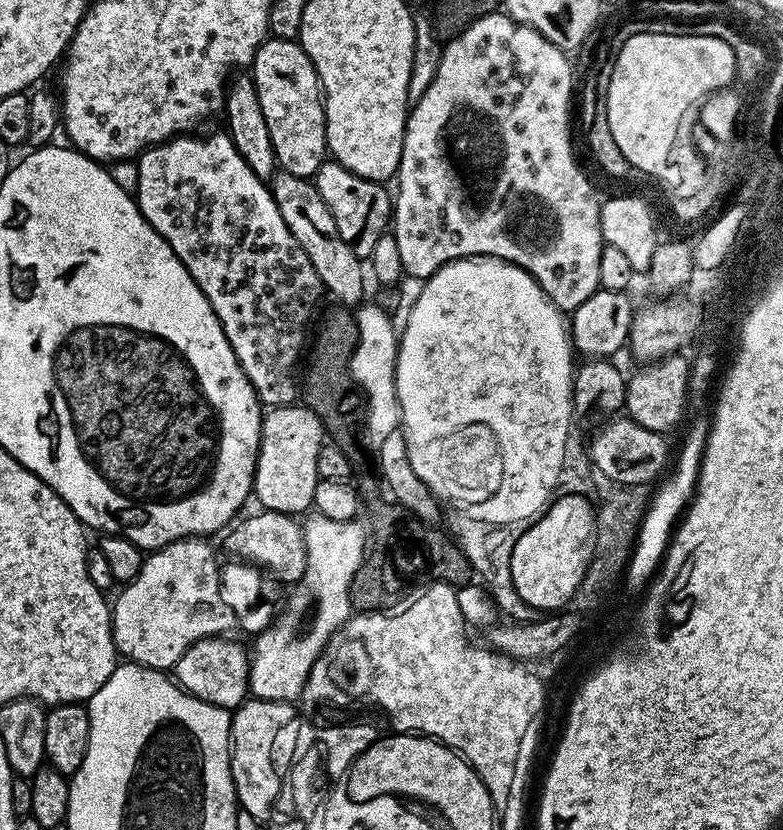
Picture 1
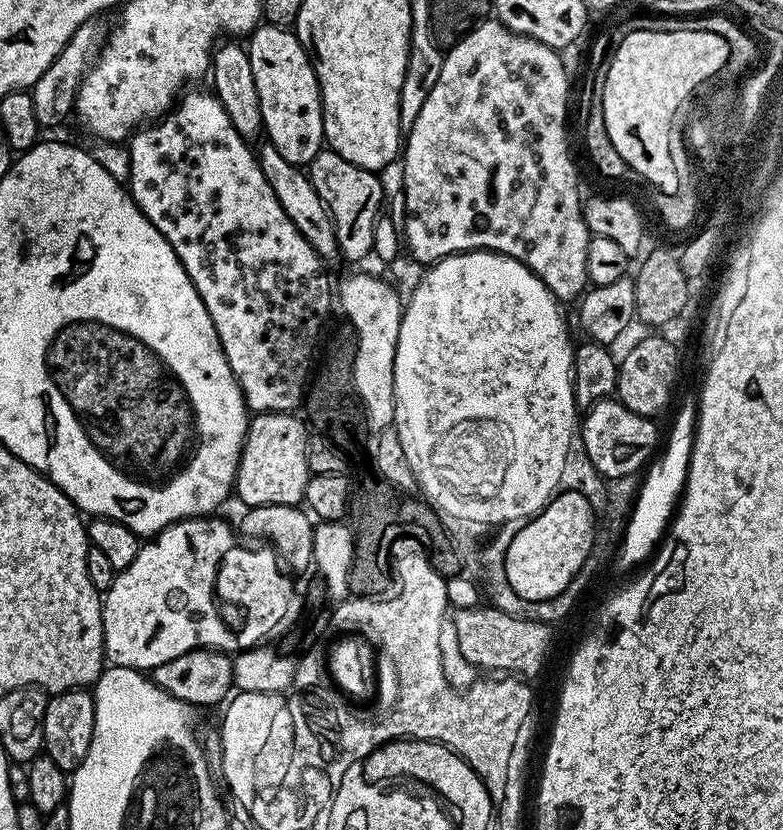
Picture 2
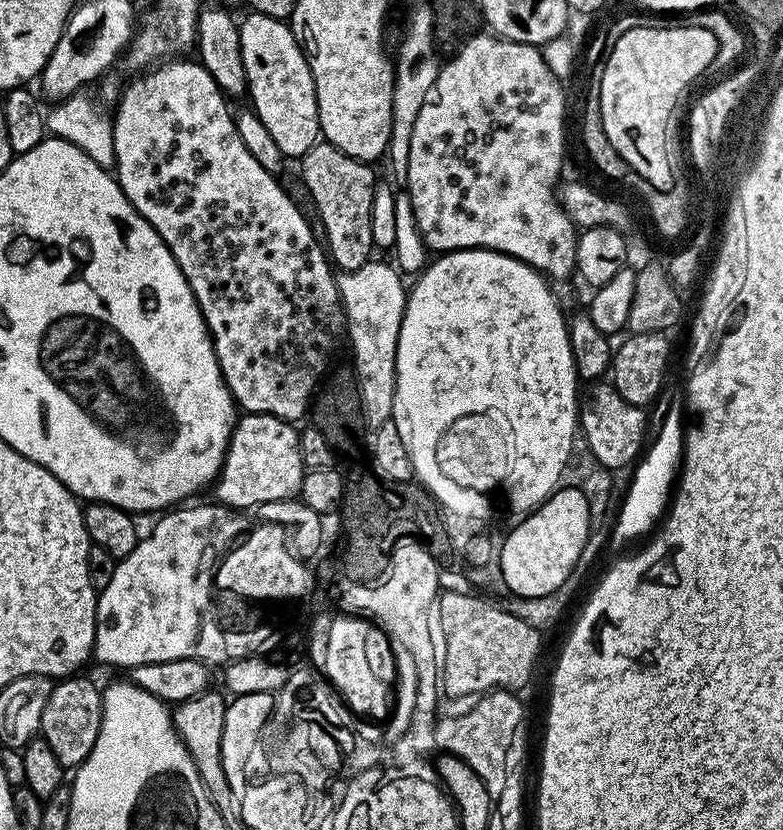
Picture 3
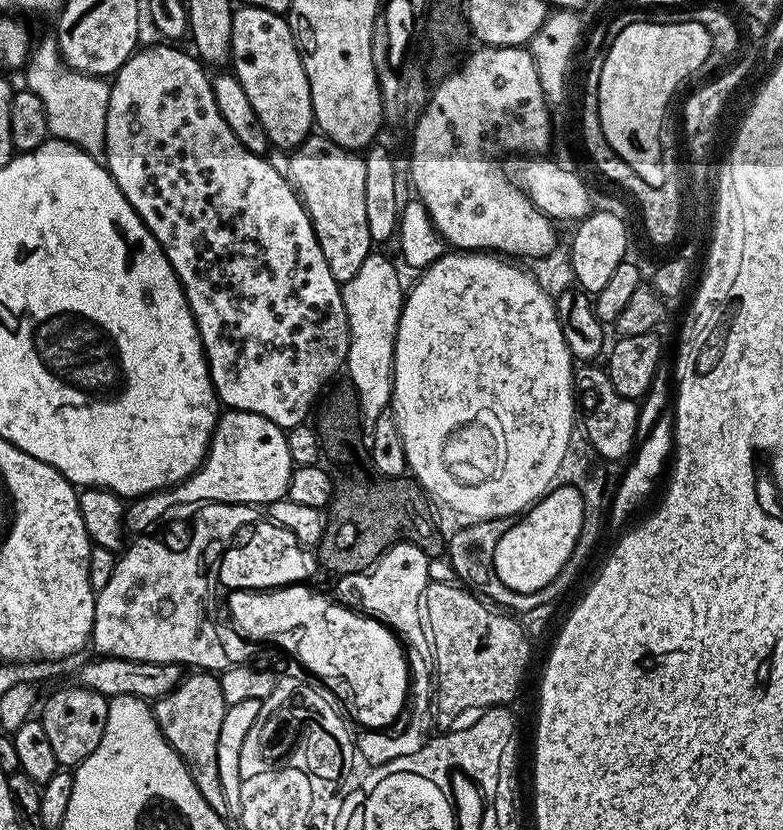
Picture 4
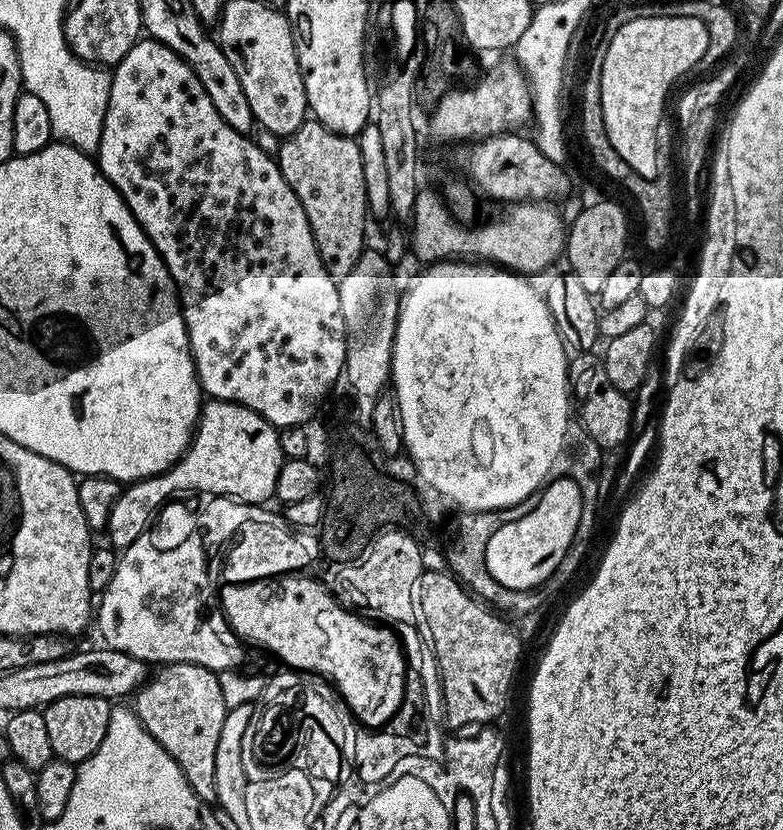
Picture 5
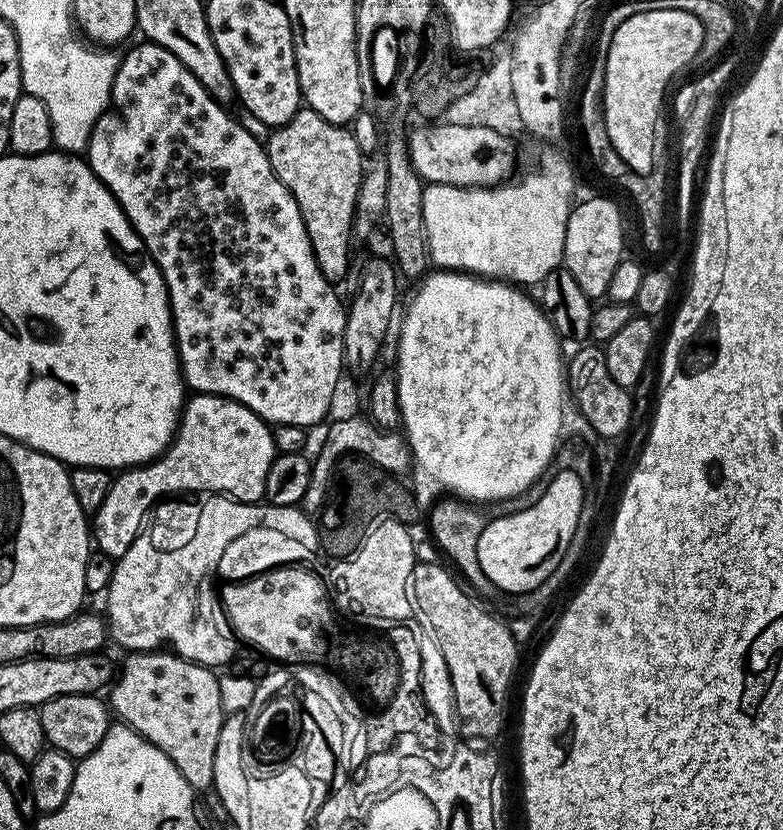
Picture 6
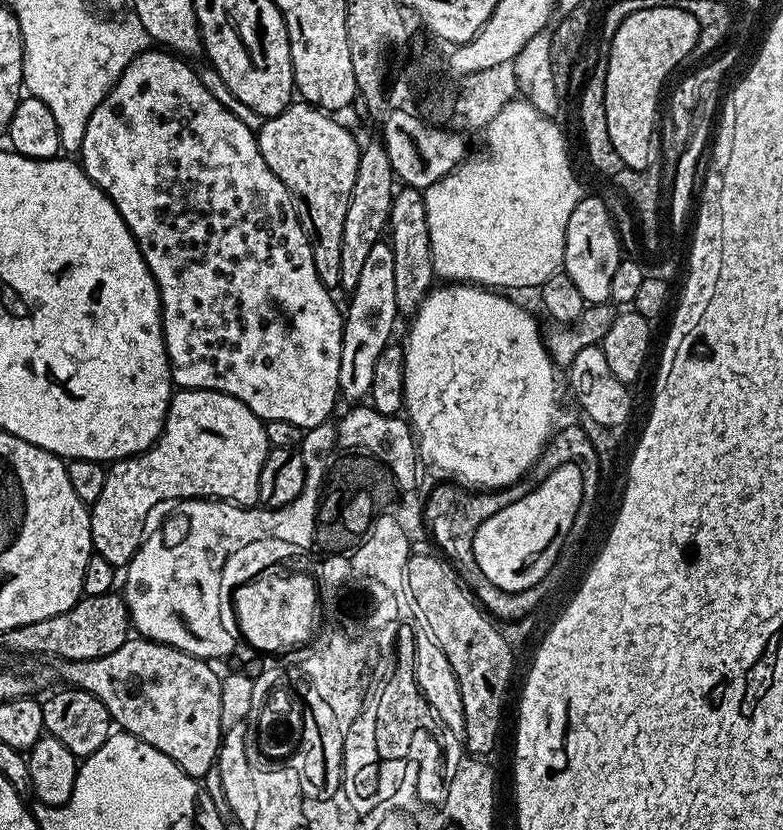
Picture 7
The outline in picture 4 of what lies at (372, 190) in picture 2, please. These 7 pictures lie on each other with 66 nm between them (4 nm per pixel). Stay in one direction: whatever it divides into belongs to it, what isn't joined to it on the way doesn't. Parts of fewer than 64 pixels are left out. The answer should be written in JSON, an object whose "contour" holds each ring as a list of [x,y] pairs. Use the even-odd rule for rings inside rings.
{"contour":[[[323,134],[307,136],[289,155],[290,174],[288,179],[296,189],[308,217],[312,219],[314,234],[318,238],[318,246],[322,246],[322,258],[326,258],[326,266],[330,266],[332,277],[343,285],[357,274],[366,261],[374,245],[370,238],[370,226],[366,226],[366,162],[359,151],[338,146],[331,138]]]}

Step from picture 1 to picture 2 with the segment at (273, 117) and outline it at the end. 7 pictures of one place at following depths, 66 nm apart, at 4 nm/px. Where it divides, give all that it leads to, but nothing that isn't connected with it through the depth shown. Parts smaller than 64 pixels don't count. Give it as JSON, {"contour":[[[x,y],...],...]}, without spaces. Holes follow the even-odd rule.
{"contour":[[[261,23],[256,31],[247,37],[246,47],[250,58],[250,70],[254,74],[254,86],[258,86],[258,102],[260,103],[262,118],[264,119],[263,131],[266,133],[266,140],[272,143],[279,154],[282,154],[282,157],[286,158],[288,162],[297,166],[311,164],[314,157],[325,147],[326,141],[324,139],[324,107],[320,104],[320,83],[316,80],[316,69],[310,59],[310,53],[300,45],[300,39],[296,37],[295,31],[265,23]]]}

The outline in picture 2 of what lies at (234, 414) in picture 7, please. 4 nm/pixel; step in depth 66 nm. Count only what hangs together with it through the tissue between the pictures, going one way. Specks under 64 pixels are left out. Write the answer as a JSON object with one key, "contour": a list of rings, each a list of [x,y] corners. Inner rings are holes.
{"contour":[[[261,412],[249,419],[234,489],[244,506],[257,508],[259,504],[299,505],[303,501],[310,475],[306,462],[310,428],[298,417],[290,412]]]}

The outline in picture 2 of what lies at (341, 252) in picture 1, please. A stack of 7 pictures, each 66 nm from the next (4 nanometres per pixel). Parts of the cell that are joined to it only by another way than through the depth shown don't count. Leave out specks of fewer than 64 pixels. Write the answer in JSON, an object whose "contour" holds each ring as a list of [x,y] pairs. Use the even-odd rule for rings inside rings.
{"contour":[[[267,140],[261,141],[260,148],[257,147],[257,160],[260,169],[264,173],[266,180],[274,190],[275,197],[279,204],[286,211],[298,230],[308,242],[315,248],[320,258],[326,262],[339,257],[339,248],[337,246],[337,234],[333,228],[332,216],[328,213],[328,208],[318,198],[317,191],[314,190],[312,181],[307,173],[297,165],[292,164],[279,154],[277,148]]]}

